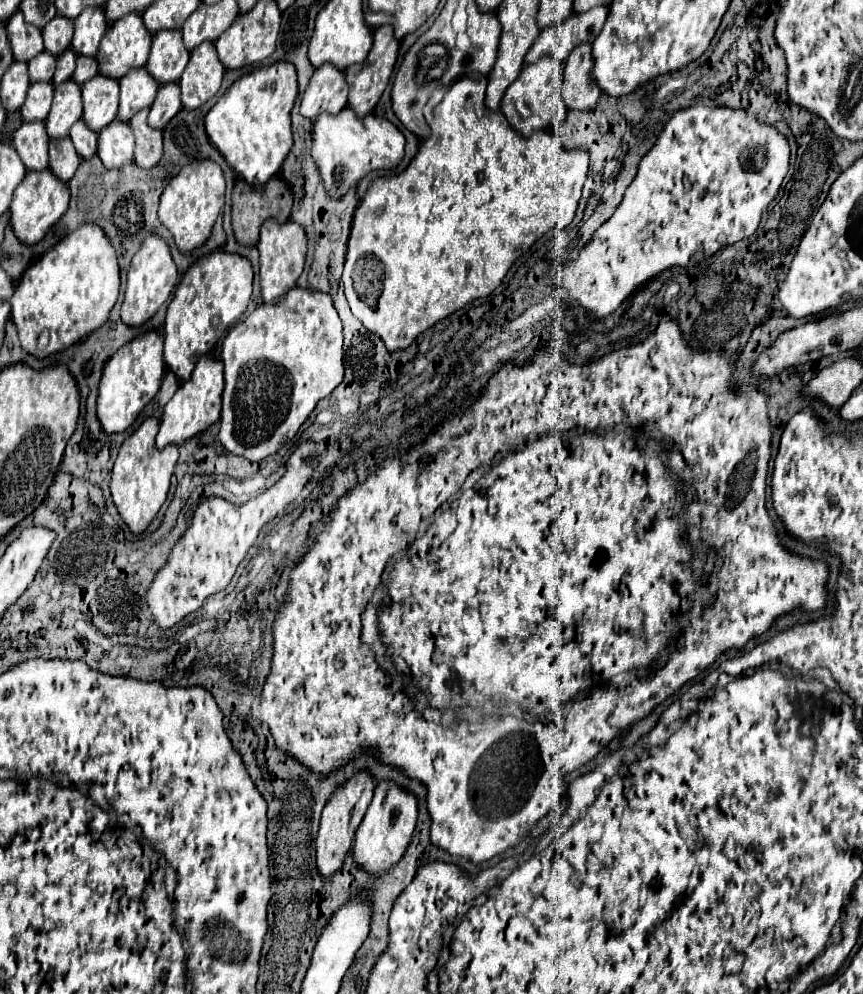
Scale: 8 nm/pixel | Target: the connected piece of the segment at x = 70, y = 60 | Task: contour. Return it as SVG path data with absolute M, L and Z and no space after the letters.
M67 49L63 55L57 57L57 69L53 75L53 85L59 85L59 83L71 79L71 71L75 69L75 59L77 59L77 55L71 49Z

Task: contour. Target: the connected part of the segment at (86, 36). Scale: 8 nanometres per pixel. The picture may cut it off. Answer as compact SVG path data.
M87 7L77 19L75 19L75 35L71 47L77 51L77 55L95 57L99 43L107 31L107 19L101 7Z

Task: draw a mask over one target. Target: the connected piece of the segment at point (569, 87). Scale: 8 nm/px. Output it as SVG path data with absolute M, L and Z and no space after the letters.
M581 43L571 51L571 55L565 61L563 101L567 109L587 111L597 103L601 89L595 85L591 69L593 69L591 43Z

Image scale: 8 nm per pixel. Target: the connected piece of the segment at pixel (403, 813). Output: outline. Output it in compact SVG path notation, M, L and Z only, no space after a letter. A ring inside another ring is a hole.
M389 781L379 783L375 787L371 807L367 809L367 815L355 835L355 843L353 843L355 863L369 875L375 877L387 875L387 871L393 865L397 865L399 859L405 855L407 845L411 843L415 821L417 821L417 799Z

